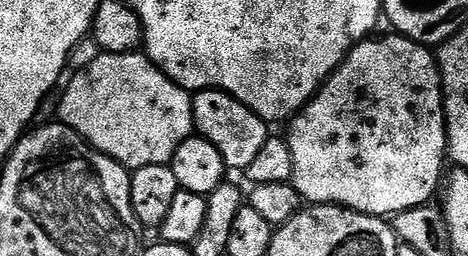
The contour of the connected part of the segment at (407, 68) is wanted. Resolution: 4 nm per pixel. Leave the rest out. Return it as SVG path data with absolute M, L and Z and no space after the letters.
M388 33L385 39L369 37L360 40L329 77L314 98L301 111L296 112L287 124L286 140L293 157L293 173L291 184L300 194L301 200L308 205L335 205L347 207L349 211L357 211L363 215L391 217L399 211L422 207L433 202L432 194L437 194L445 174L446 156L448 154L448 126L444 124L444 86L440 84L440 64L437 56L423 43L410 41L404 35Z

